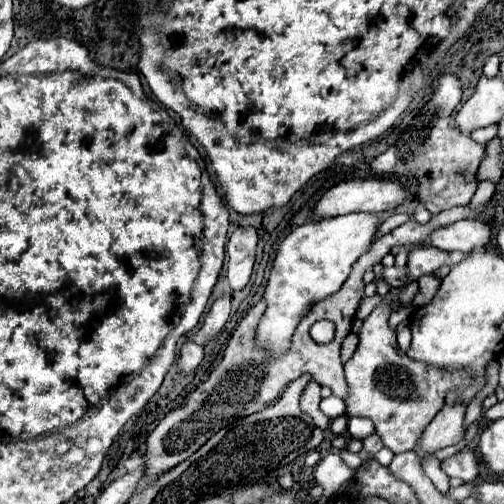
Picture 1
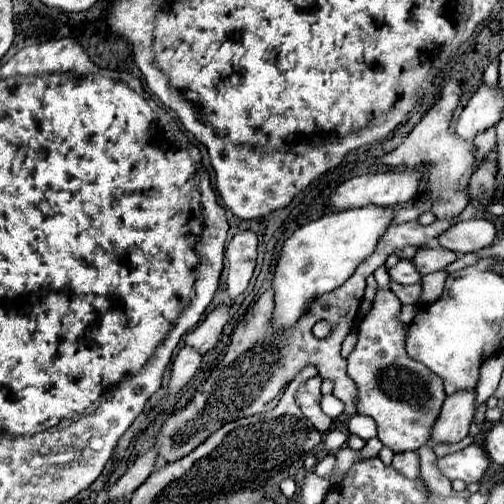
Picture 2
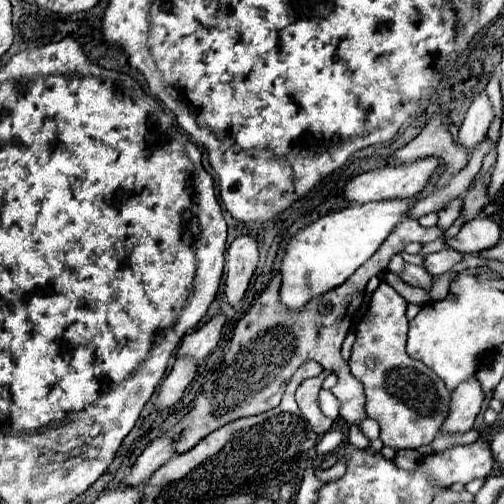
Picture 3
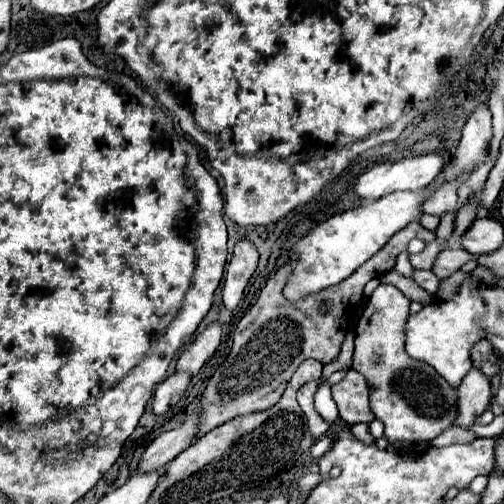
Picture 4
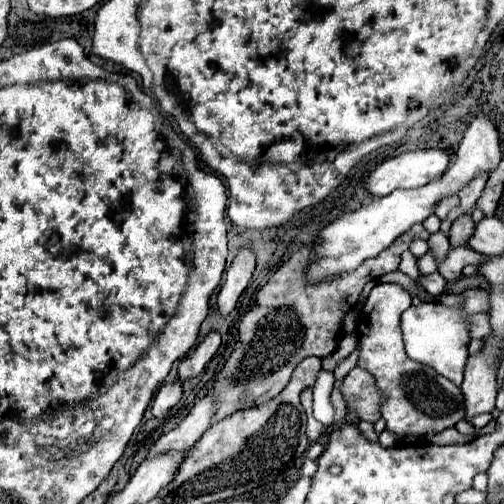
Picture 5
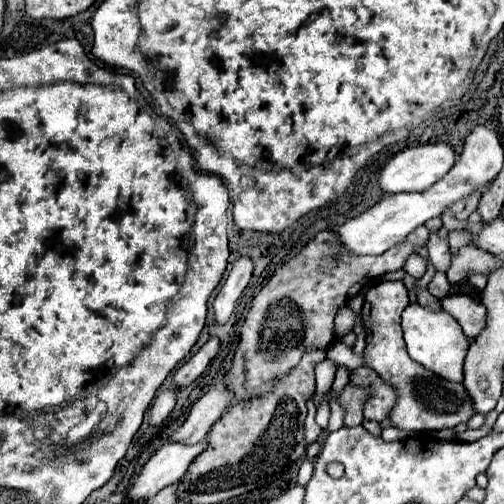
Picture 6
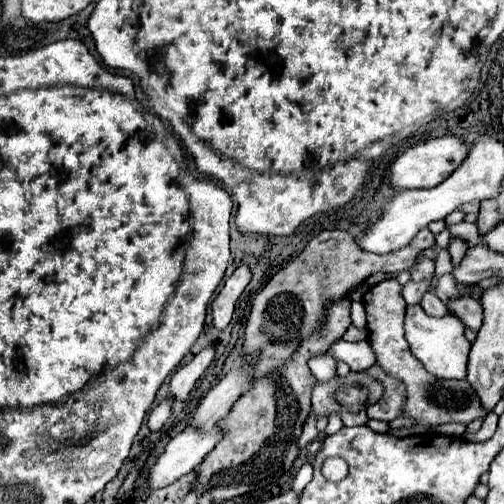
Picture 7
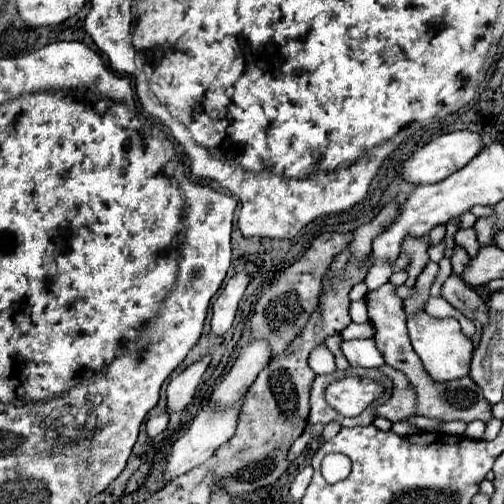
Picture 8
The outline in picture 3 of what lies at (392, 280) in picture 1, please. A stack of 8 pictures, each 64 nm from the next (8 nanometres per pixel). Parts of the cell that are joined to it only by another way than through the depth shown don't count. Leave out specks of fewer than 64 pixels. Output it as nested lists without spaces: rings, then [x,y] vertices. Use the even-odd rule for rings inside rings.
[[[406,264],[402,268],[402,272],[398,272],[398,278],[410,286],[420,286],[428,290],[428,280],[432,278],[428,272],[424,272],[422,266],[414,266],[414,264]]]

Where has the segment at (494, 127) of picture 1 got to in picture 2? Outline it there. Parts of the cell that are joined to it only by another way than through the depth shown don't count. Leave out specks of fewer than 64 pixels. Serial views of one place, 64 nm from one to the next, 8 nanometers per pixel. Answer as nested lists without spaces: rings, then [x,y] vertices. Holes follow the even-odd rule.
[[[492,126],[492,128],[488,128],[488,130],[480,132],[480,134],[476,134],[474,144],[476,144],[476,150],[478,150],[476,162],[480,164],[480,162],[482,162],[482,158],[484,158],[484,156],[494,148],[494,146],[496,146],[496,128]]]

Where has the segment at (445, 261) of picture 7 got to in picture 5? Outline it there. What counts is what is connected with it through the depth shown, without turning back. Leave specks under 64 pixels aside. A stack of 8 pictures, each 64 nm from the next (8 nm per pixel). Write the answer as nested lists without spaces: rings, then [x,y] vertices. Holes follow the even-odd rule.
[[[438,230],[436,234],[432,234],[430,240],[428,240],[428,244],[430,244],[430,252],[436,256],[436,262],[440,262],[446,256],[446,252],[450,250],[448,234],[442,232],[442,230]]]

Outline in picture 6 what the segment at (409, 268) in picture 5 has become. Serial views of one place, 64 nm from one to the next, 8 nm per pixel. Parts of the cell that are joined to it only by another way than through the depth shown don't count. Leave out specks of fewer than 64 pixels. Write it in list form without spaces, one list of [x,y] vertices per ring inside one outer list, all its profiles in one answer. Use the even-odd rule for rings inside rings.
[[[410,254],[408,260],[406,260],[406,264],[404,264],[404,272],[410,274],[410,276],[414,276],[416,280],[422,278],[422,274],[426,272],[426,258],[422,258],[418,254]]]

